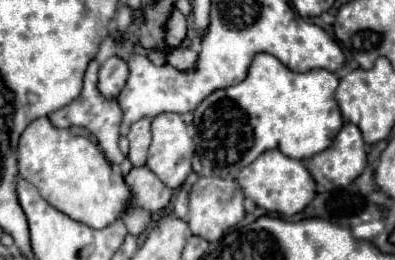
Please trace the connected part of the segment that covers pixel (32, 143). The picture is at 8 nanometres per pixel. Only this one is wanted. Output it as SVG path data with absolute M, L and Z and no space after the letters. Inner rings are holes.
M38 118L22 132L18 142L18 170L20 176L32 182L46 202L64 212L66 216L90 226L90 228L106 228L122 218L134 206L134 194L126 186L120 166L106 160L102 150L98 148L96 138L84 128L52 128L48 118Z

